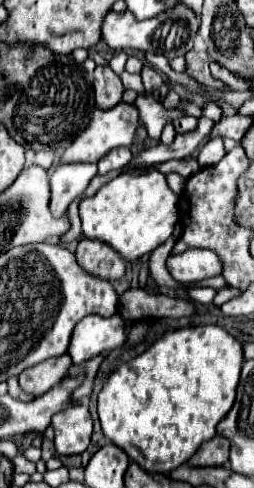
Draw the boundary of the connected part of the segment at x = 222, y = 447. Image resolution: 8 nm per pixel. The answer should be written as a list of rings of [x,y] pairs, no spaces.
[[[214,436],[212,440],[202,444],[194,452],[194,456],[188,460],[188,464],[192,468],[198,468],[198,466],[224,466],[228,462],[228,450],[230,450],[228,440],[224,436]]]

